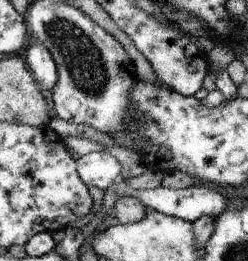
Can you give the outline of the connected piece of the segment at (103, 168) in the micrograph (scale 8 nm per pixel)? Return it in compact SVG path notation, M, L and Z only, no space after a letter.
M105 150L82 155L76 162L77 175L87 187L106 190L121 178L121 163Z

